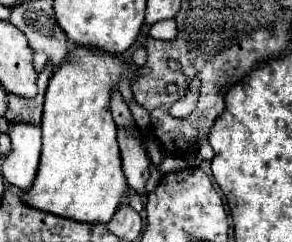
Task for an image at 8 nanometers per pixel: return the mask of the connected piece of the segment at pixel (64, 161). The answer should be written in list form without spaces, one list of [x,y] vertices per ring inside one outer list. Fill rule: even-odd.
[[[76,48],[72,56],[68,56],[60,68],[54,72],[48,90],[46,90],[46,102],[44,102],[44,114],[42,114],[42,154],[38,164],[38,174],[34,178],[34,186],[30,190],[22,192],[22,202],[42,210],[50,212],[62,218],[88,222],[88,224],[106,224],[118,210],[122,198],[128,192],[128,182],[122,172],[120,162],[120,150],[116,142],[116,124],[110,116],[110,110],[106,108],[106,96],[110,94],[110,88],[118,84],[122,76],[136,76],[136,68],[130,68],[126,62],[122,62],[118,56],[108,56],[104,52],[92,52],[86,48]]]

